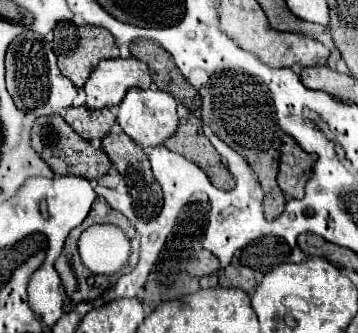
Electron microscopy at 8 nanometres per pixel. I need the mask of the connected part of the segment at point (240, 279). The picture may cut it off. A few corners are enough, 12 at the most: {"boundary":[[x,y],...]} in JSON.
{"boundary":[[231,264],[217,272],[221,286],[253,294],[257,282],[251,268]]}

